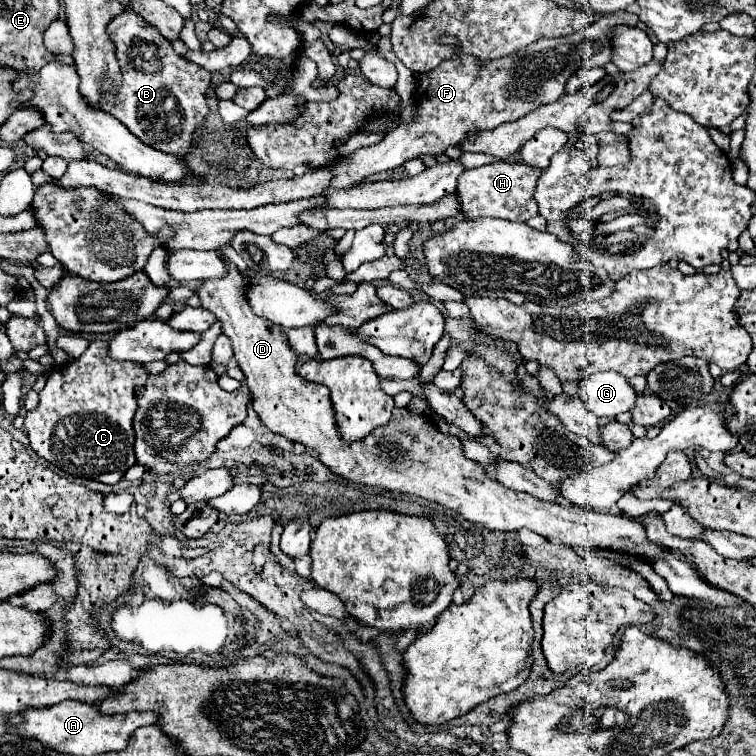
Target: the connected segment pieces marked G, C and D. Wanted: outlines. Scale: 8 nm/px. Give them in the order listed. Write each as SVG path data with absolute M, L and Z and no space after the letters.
M594 373L578 383L578 397L598 415L614 417L630 411L638 393L630 387L628 379L618 373Z
M92 341L88 351L72 365L52 367L46 387L40 391L40 403L34 411L26 413L24 427L30 437L30 447L48 463L58 469L84 479L96 479L100 483L116 485L124 473L136 463L134 457L134 429L132 417L136 413L134 387L144 383L146 369L130 361L114 361L106 353L106 341Z
M228 261L226 265L230 277L204 281L198 297L202 307L222 321L224 335L232 339L234 357L246 375L254 411L274 433L316 451L318 459L332 473L354 483L436 501L472 523L486 525L490 531L518 531L526 527L546 539L556 537L568 547L584 547L588 551L614 549L618 553L634 551L640 559L668 551L648 541L642 525L628 517L592 513L574 505L564 507L558 503L546 503L528 493L518 493L500 485L480 463L464 457L458 437L442 437L438 429L434 429L434 421L426 415L414 415L408 409L394 407L390 423L382 429L376 429L362 441L342 441L334 409L328 407L328 403L332 403L330 389L310 383L296 373L296 351L288 345L288 337L278 325L252 313L248 301L242 297L242 273L236 271L236 265Z

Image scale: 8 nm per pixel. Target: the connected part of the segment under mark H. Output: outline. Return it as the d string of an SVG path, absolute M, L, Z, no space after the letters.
M496 161L478 169L468 169L458 177L458 203L466 219L478 217L498 217L506 221L528 221L538 215L538 205L534 201L536 181L542 171L526 163L506 163Z

